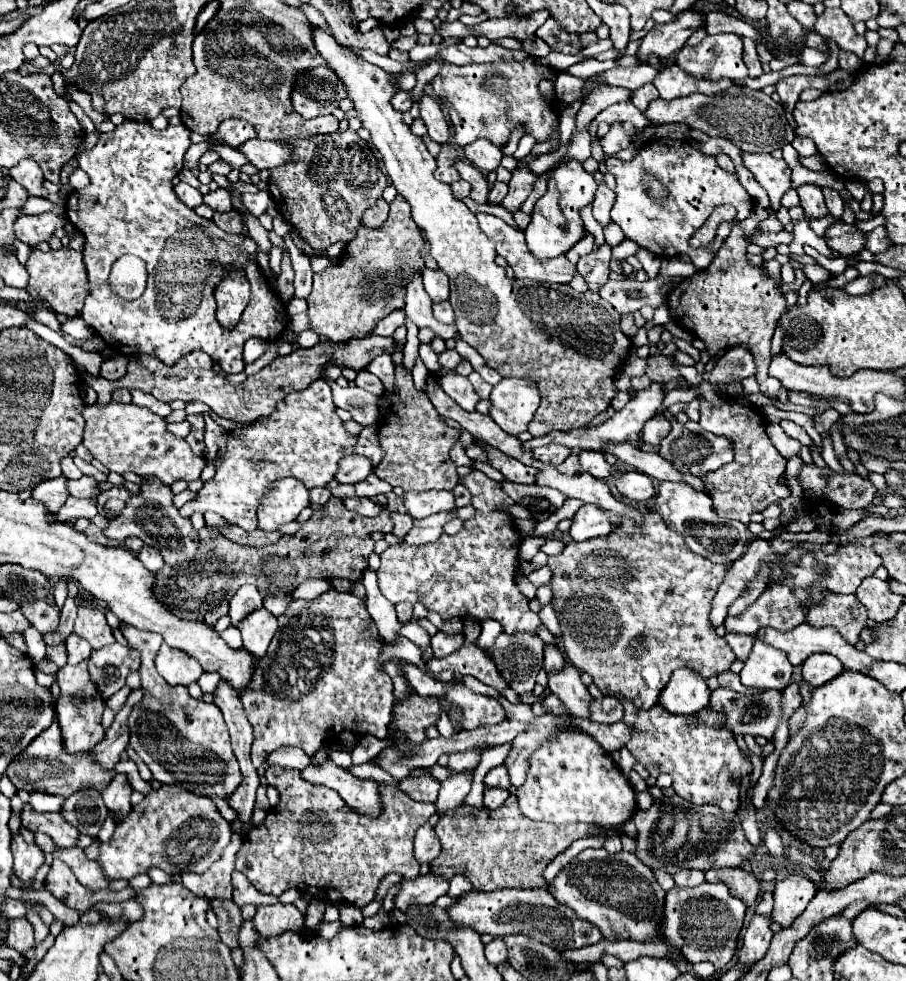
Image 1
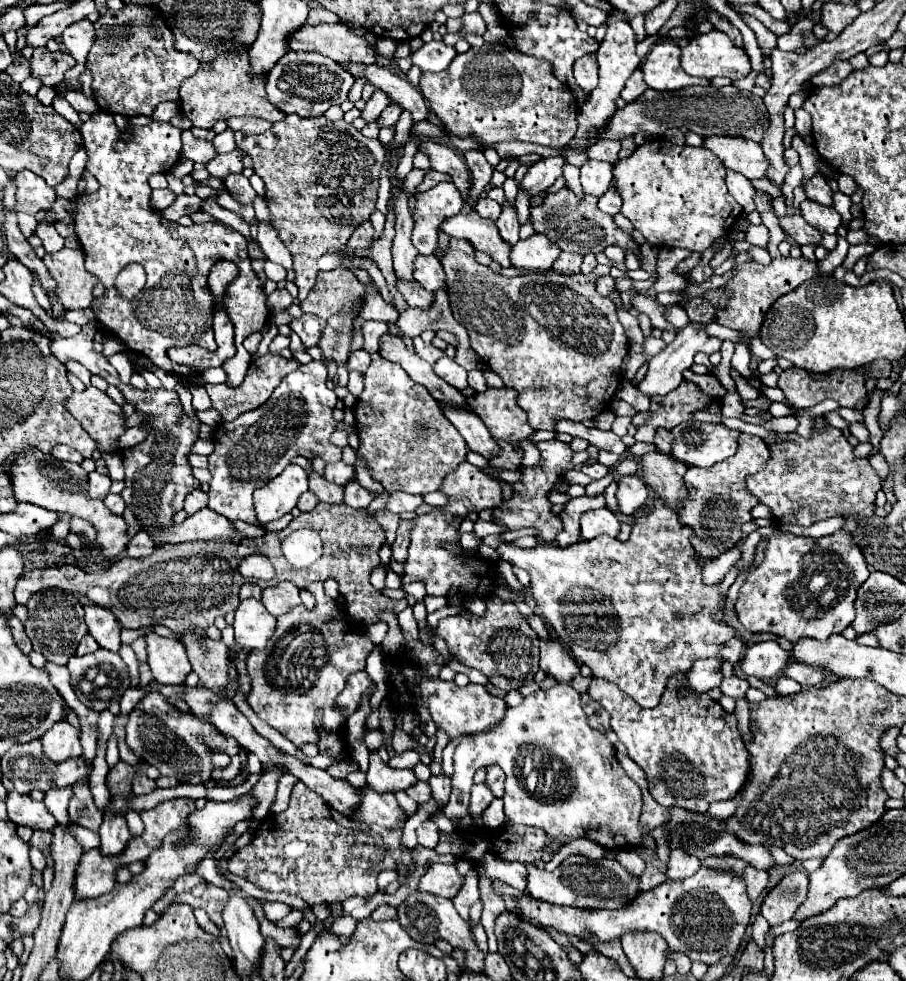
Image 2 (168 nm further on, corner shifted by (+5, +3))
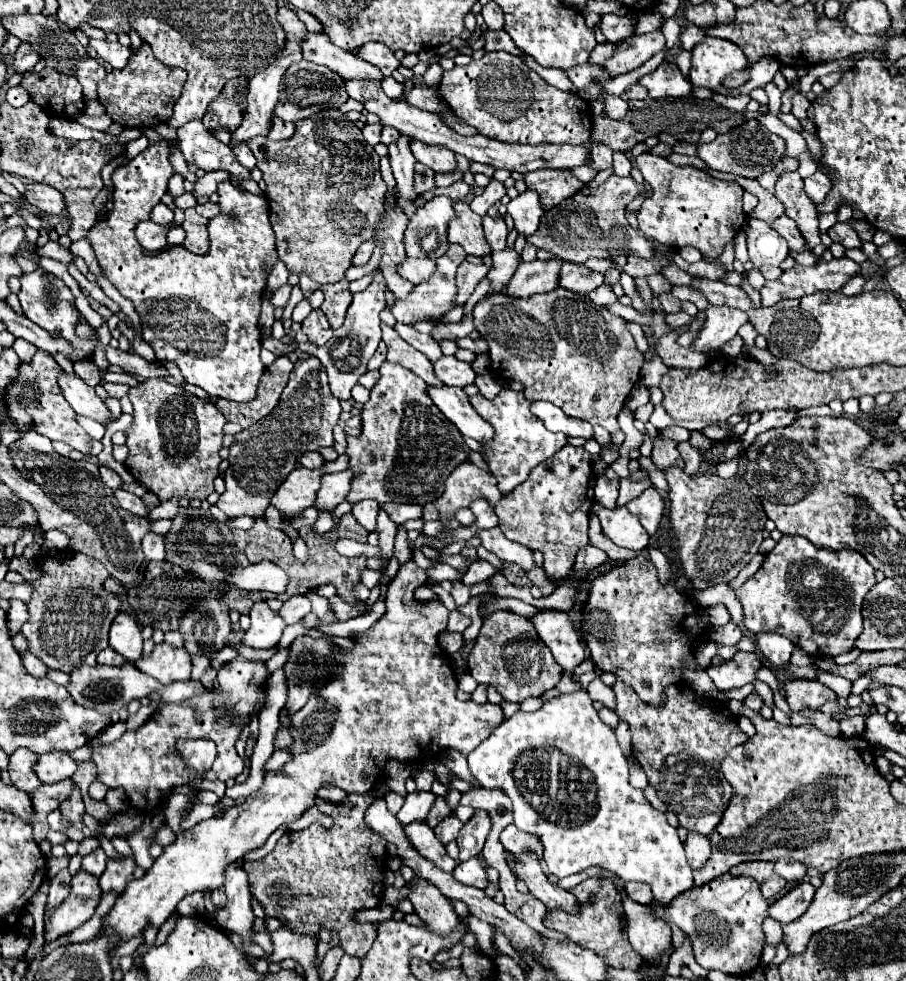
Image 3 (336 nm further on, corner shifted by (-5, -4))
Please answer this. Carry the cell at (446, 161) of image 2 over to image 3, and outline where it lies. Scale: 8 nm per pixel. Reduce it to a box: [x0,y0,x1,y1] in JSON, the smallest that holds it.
[411,138,457,172]

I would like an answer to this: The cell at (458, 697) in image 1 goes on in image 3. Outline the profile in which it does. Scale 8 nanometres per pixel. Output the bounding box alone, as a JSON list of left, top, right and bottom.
[105,560,503,942]

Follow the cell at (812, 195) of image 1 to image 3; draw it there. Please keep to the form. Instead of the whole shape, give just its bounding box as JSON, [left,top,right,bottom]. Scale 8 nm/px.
[827,222,863,248]

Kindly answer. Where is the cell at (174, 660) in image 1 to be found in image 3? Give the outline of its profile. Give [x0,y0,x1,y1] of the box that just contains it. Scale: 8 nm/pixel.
[135,642,191,684]

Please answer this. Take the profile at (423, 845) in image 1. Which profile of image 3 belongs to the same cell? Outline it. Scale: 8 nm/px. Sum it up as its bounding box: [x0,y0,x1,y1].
[435,812,463,844]

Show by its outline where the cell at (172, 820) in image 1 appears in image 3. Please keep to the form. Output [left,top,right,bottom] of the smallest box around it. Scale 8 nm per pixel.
[45,870,101,942]

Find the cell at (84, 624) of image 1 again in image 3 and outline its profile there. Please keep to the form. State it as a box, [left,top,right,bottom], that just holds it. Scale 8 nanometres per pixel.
[109,612,143,662]

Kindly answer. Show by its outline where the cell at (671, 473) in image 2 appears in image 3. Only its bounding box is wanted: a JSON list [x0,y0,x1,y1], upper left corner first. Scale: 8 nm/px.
[651,430,683,470]

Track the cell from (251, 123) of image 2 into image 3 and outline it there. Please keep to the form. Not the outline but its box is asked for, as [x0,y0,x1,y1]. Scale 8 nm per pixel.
[267,118,295,140]

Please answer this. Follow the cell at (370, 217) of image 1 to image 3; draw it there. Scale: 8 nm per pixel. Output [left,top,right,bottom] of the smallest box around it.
[351,240,375,266]

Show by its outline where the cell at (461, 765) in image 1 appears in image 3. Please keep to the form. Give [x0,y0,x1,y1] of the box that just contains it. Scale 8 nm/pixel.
[427,798,451,828]

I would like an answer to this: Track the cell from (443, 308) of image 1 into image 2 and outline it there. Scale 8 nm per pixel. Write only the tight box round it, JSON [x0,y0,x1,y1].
[399,283,433,309]

